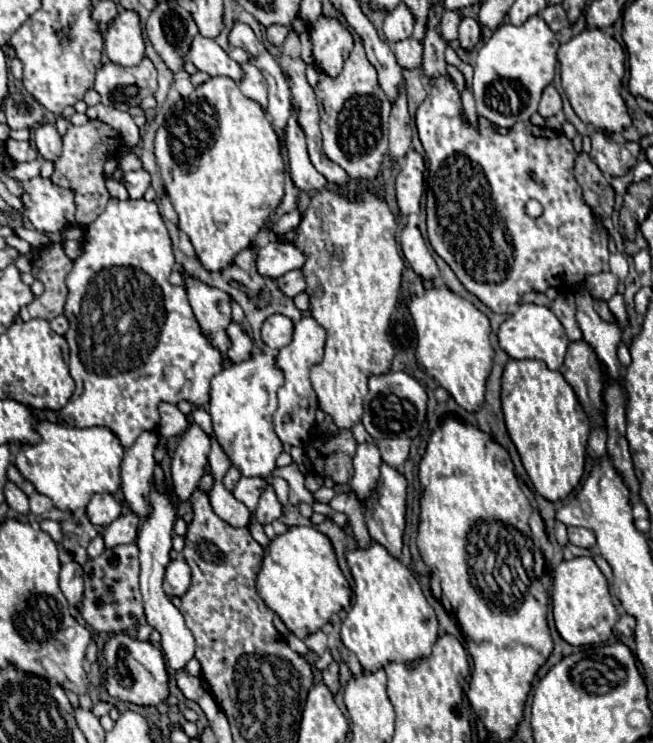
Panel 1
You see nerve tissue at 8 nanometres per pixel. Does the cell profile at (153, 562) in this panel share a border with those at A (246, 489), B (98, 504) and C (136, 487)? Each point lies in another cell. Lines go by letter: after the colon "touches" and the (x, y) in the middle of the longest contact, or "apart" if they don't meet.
A: apart
B: apart
C: touches (148, 500)

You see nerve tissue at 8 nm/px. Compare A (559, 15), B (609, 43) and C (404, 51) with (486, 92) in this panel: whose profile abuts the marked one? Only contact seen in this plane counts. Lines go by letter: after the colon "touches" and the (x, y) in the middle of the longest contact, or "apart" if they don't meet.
A: touches (548, 25)
B: touches (556, 55)
C: apart

